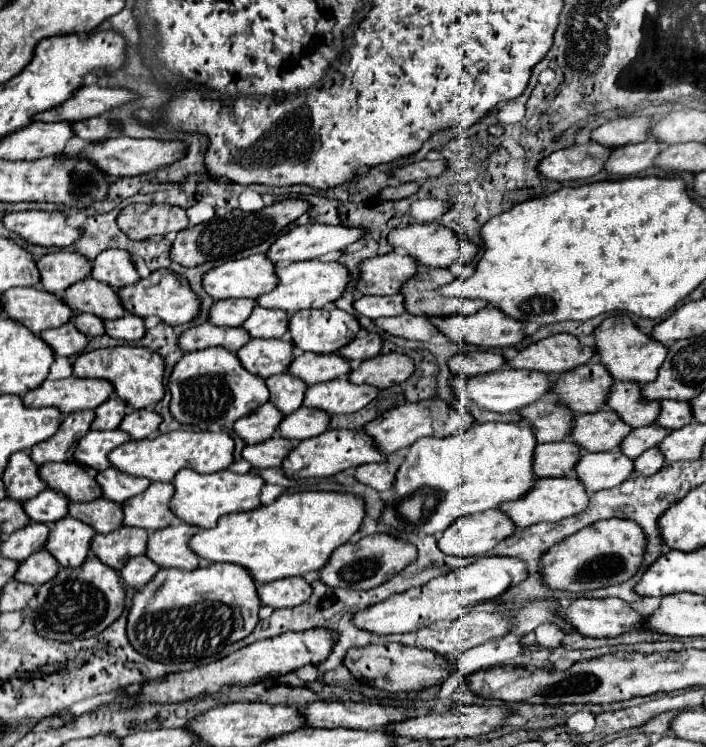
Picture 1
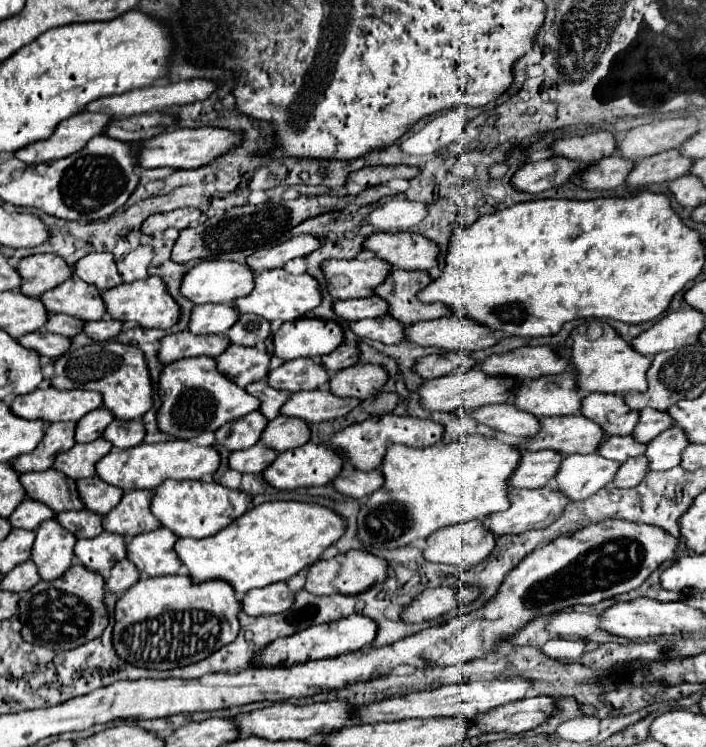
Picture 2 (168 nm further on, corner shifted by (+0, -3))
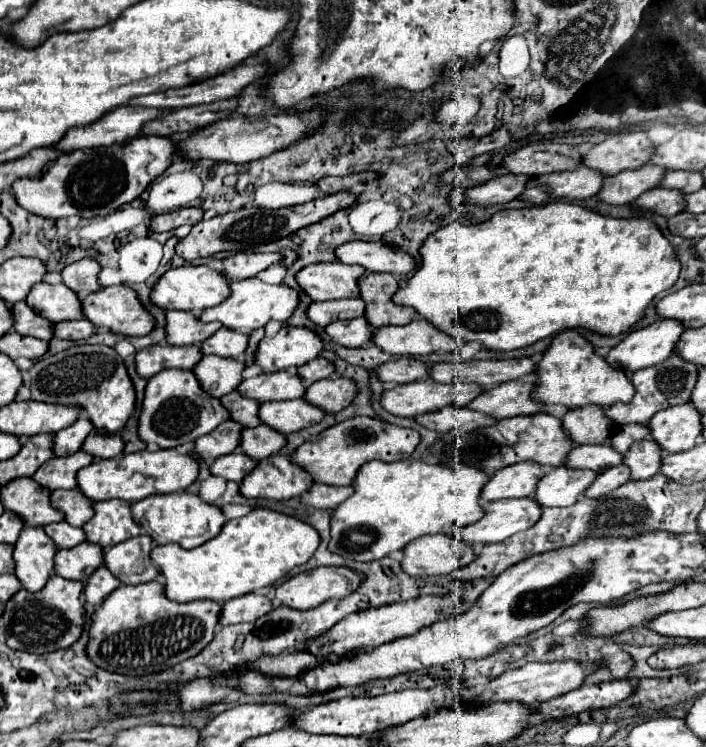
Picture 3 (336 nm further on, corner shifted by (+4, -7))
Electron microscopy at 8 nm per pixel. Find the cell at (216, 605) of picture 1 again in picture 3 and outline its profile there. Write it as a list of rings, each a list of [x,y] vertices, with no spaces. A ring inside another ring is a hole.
[[[146,582],[136,586],[120,586],[108,598],[104,598],[102,606],[92,614],[90,622],[90,638],[86,644],[86,656],[96,666],[124,674],[124,676],[146,676],[160,670],[166,670],[186,658],[196,656],[210,640],[214,626],[218,624],[220,604],[218,602],[186,602],[180,606],[178,602],[168,602],[164,598],[164,584]]]

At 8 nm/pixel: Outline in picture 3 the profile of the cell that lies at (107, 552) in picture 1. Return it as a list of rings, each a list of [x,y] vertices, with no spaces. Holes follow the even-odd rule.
[[[82,542],[74,548],[58,550],[54,562],[56,562],[54,572],[58,576],[68,578],[68,580],[86,582],[88,574],[92,574],[92,570],[96,570],[104,564],[104,554],[102,554],[100,546],[92,546],[90,542]]]

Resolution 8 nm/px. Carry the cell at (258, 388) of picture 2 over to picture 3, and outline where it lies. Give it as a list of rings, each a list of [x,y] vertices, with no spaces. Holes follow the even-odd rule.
[[[230,392],[220,398],[220,404],[228,410],[230,420],[238,422],[240,426],[254,428],[260,424],[260,420],[256,418],[256,410],[258,410],[260,402],[256,402],[256,400],[250,400],[250,398],[236,394],[236,392]]]

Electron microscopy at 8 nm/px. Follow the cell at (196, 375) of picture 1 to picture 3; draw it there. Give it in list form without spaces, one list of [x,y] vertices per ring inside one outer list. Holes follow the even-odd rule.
[[[162,370],[146,384],[138,418],[138,436],[142,442],[156,444],[158,448],[176,448],[212,432],[224,420],[228,420],[224,406],[220,406],[218,398],[208,398],[208,394],[200,390],[200,382],[196,382],[190,370]]]

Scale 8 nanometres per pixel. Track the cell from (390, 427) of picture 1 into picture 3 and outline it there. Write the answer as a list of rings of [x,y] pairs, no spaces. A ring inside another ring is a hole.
[[[352,416],[340,424],[326,428],[318,436],[312,436],[302,446],[298,446],[292,454],[292,462],[302,470],[306,470],[314,478],[314,482],[322,482],[328,486],[350,486],[352,478],[356,476],[362,464],[370,460],[382,460],[382,462],[406,460],[410,458],[418,442],[420,442],[418,432],[410,428],[400,428],[380,418]]]

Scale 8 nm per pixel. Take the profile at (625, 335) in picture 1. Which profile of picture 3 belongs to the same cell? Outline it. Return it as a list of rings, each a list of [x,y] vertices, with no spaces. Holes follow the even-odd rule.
[[[574,330],[558,332],[552,344],[542,354],[536,366],[536,386],[532,390],[534,400],[540,404],[562,404],[566,408],[580,408],[586,404],[608,408],[616,402],[632,400],[632,382],[622,368],[610,366],[604,358],[594,354],[594,348]]]

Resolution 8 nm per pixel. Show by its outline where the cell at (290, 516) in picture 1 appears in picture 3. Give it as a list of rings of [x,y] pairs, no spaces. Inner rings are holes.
[[[254,508],[246,516],[226,522],[220,534],[202,546],[192,550],[184,550],[176,544],[156,546],[150,552],[150,560],[166,578],[166,598],[174,602],[226,602],[238,598],[240,594],[250,594],[256,588],[276,584],[294,566],[306,564],[318,544],[320,536],[312,530],[312,526],[268,508]]]

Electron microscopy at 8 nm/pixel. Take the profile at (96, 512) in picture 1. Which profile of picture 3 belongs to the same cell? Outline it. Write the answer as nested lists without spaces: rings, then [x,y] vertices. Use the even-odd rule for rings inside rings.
[[[68,522],[48,524],[48,526],[44,526],[44,532],[52,538],[52,542],[54,542],[54,546],[58,550],[62,550],[62,548],[74,548],[76,544],[84,542],[84,534],[82,534],[84,530],[68,526]]]

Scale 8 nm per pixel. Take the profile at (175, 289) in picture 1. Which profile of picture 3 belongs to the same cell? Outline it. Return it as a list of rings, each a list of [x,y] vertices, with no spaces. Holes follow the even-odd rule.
[[[118,284],[118,286],[108,286],[98,292],[92,292],[80,300],[82,304],[82,314],[88,318],[94,326],[98,328],[108,328],[114,334],[122,336],[146,336],[154,328],[154,318],[142,308],[136,292],[130,286]]]

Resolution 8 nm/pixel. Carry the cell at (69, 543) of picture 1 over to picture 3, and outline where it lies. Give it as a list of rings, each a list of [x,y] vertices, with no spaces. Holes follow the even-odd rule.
[[[42,528],[20,532],[12,550],[12,558],[16,564],[14,574],[24,590],[38,592],[44,588],[54,568],[54,554],[56,546],[48,542],[48,536]]]

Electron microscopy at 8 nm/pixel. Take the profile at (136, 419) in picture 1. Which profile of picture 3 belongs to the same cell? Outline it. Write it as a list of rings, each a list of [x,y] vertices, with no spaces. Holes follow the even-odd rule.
[[[90,432],[82,444],[82,450],[94,458],[114,458],[122,454],[124,440],[120,434],[96,434]]]

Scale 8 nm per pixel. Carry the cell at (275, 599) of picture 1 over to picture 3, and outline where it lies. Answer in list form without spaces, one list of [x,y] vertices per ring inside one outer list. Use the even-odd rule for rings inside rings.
[[[246,594],[240,598],[232,598],[222,604],[220,624],[232,626],[240,622],[254,622],[256,618],[268,614],[272,610],[272,602],[262,594]]]

